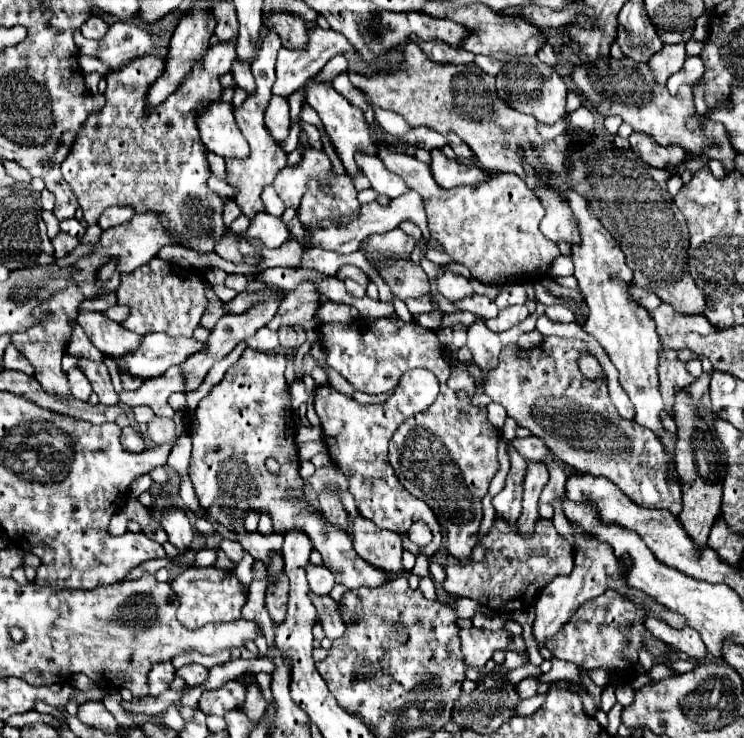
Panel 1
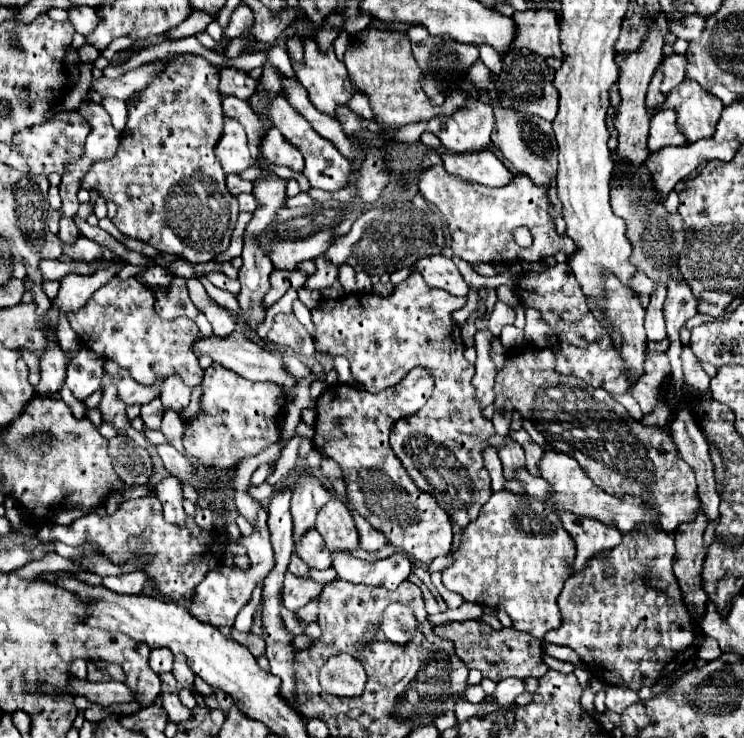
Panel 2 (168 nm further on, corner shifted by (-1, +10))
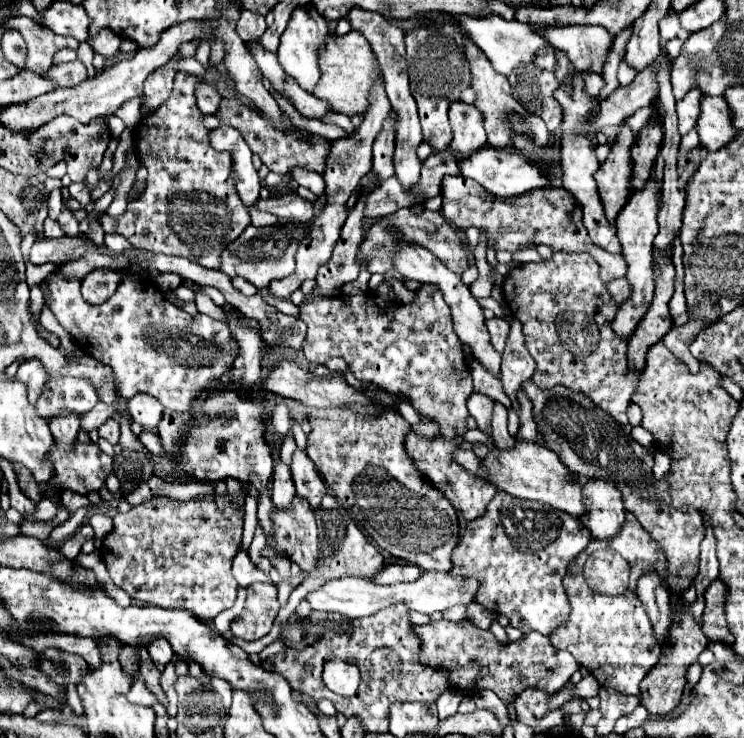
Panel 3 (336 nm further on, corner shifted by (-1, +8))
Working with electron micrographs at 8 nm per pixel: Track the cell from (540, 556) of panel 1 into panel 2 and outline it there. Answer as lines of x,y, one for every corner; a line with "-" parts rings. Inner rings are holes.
499,490
483,506
479,518
463,530
461,546
453,552
453,564
441,574
447,590
459,592
467,602
505,610
515,630
543,638
545,632
561,626
557,598
573,560
575,542
547,504

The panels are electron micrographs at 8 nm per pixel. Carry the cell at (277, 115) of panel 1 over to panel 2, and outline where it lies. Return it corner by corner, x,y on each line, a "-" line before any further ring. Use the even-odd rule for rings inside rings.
271,128
265,136
265,142
261,144
261,158
277,164
277,166
287,166
293,172
303,172
303,156
299,154
297,148
291,148
287,140
283,140
283,134
277,128

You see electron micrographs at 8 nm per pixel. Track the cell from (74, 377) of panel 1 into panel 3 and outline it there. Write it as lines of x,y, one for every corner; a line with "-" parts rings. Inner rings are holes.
57,378
45,384
35,408
39,416
49,420
63,412
85,414
95,406
95,402
97,392
85,378

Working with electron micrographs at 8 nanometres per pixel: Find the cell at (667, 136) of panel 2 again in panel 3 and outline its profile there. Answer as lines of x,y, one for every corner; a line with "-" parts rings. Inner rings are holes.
693,88
685,98
681,98
677,102
677,116
679,116
679,134
685,136
687,132
693,130
695,120
699,116
699,98
701,98
701,90

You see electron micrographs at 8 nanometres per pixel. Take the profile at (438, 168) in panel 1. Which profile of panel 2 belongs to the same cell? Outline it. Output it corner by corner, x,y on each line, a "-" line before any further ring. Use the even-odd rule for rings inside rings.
491,150
467,152
467,156
455,156
455,154
445,152
443,166
447,172
463,180
477,182
477,184
491,186
491,188
507,186
513,180
513,174

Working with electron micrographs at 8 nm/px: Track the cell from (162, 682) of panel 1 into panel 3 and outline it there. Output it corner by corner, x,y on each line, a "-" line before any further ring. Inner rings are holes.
157,638
155,642
151,642
151,646
147,646
147,650
149,650
149,656
159,670
163,670
165,664
173,660
173,650
167,642
163,642
163,638

